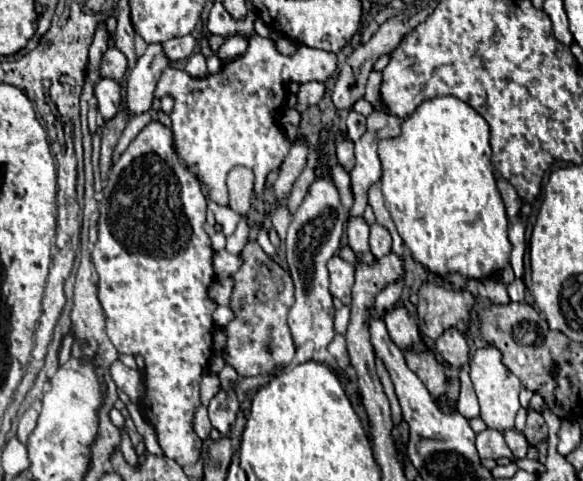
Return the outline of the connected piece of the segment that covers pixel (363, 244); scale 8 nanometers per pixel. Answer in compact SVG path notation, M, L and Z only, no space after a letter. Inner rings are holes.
M363 218L349 220L347 234L349 234L349 246L357 256L369 252L369 226L363 222Z

